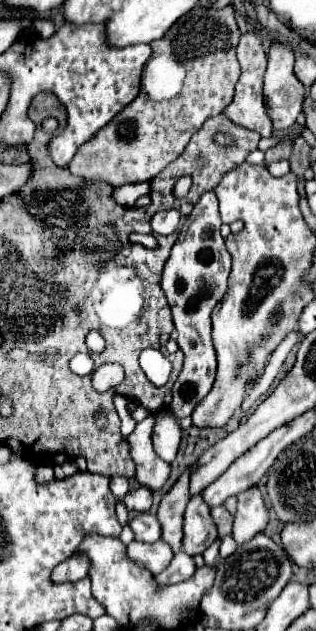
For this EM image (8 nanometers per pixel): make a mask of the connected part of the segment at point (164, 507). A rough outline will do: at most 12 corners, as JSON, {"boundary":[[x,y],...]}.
{"boundary":[[192,465],[184,469],[158,505],[162,541],[182,547]]}

